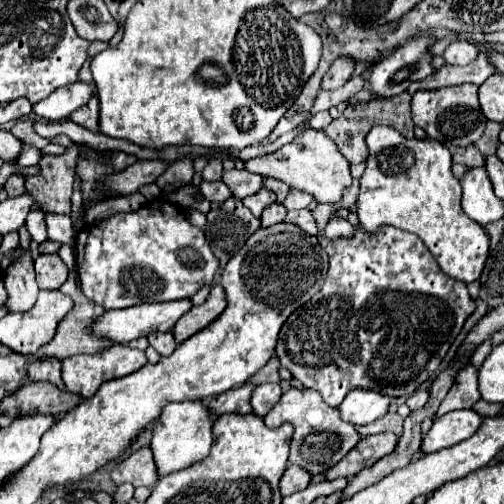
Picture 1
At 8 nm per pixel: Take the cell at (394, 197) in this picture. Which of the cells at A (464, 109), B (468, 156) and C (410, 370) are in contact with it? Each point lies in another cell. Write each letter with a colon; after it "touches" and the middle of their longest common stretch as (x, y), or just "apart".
A: touches (439, 141)
B: touches (450, 155)
C: touches (423, 243)

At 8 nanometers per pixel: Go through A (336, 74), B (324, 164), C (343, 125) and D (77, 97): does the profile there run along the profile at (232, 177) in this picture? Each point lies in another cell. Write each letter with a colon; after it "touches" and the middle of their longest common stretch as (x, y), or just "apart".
A: apart
B: touches (254, 173)
C: apart
D: apart

